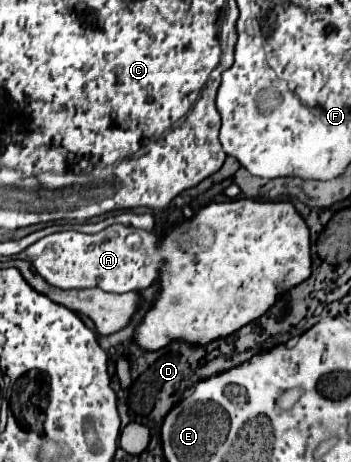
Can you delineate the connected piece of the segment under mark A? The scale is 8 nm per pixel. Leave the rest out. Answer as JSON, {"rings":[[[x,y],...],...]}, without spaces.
{"rings":[[[235,199],[225,203],[209,203],[199,213],[195,213],[193,219],[165,227],[163,239],[159,237],[157,229],[141,229],[141,245],[137,249],[131,249],[127,247],[125,239],[129,233],[135,231],[137,229],[119,223],[95,235],[85,235],[79,231],[61,231],[39,239],[17,257],[33,263],[37,273],[49,285],[59,289],[98,287],[105,292],[114,293],[114,287],[117,287],[117,293],[127,293],[135,289],[147,289],[153,283],[159,283],[161,291],[133,335],[133,343],[143,351],[159,351],[171,345],[173,341],[203,347],[203,343],[207,345],[211,341],[229,337],[241,327],[265,315],[275,305],[275,299],[279,295],[285,295],[311,275],[311,233],[291,201],[271,203]]]}

